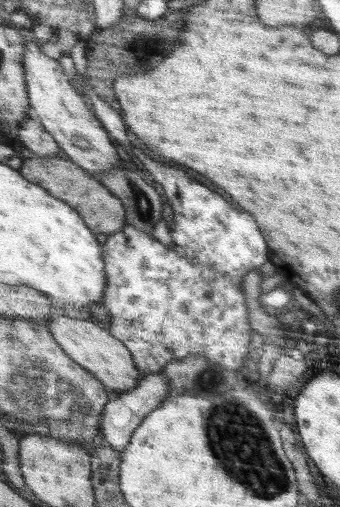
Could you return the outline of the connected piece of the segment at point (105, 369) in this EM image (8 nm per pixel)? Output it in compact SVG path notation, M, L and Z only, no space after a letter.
M68 316L48 317L44 322L55 341L67 352L70 359L79 362L84 369L91 371L104 385L112 388L114 393L123 394L138 387L138 369L134 367L128 348L108 331L100 329L94 319L79 320Z

